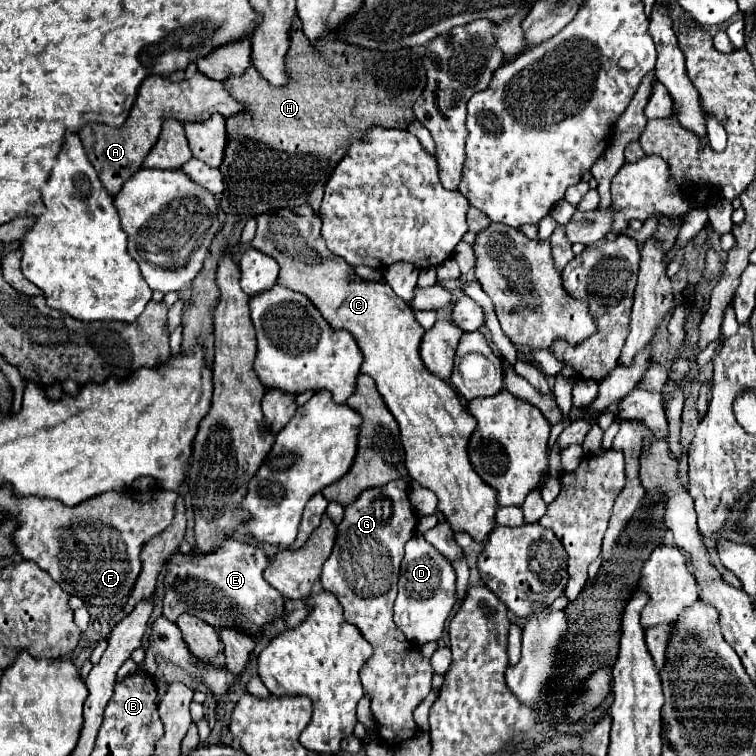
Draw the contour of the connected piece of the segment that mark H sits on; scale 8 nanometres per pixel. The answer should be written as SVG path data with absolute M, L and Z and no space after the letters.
M295 16L289 32L289 52L285 56L285 72L289 74L285 86L269 84L265 78L261 78L253 64L245 70L245 74L223 80L225 90L229 90L233 98L245 102L247 106L247 110L241 110L241 114L227 118L225 126L229 138L223 164L219 166L225 178L221 210L227 214L227 222L223 226L223 234L231 240L229 244L239 240L245 222L257 214L285 206L297 208L305 202L311 204L313 210L319 210L325 182L359 132L367 130L369 126L405 130L405 126L415 120L411 106L421 96L425 86L425 70L421 66L423 52L425 46L395 52L361 50L341 40L321 40L317 46L313 46L313 42L309 42L309 38L303 34L301 20Z

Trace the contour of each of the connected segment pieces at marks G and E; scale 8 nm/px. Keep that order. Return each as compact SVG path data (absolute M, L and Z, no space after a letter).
M399 478L385 486L363 490L361 496L357 496L357 500L353 500L351 506L345 508L343 520L337 526L333 552L329 560L323 564L323 574L321 574L323 588L333 592L341 602L345 620L355 624L365 636L365 640L373 646L373 656L367 660L367 664L361 670L361 682L363 682L365 694L371 696L371 710L377 722L377 732L391 746L397 746L403 740L415 736L417 724L413 720L413 710L431 692L431 676L433 676L433 668L429 660L421 656L419 648L413 646L413 642L409 642L393 622L393 604L397 598L397 580L399 580L399 570L403 560L403 548L417 530L417 516L409 504L411 482L413 482L411 478Z
M227 538L217 550L209 554L181 554L177 552L167 562L163 580L163 614L175 622L179 614L189 612L211 626L229 626L251 632L255 640L261 638L263 626L283 614L283 596L263 578L269 558L259 546L241 544Z

